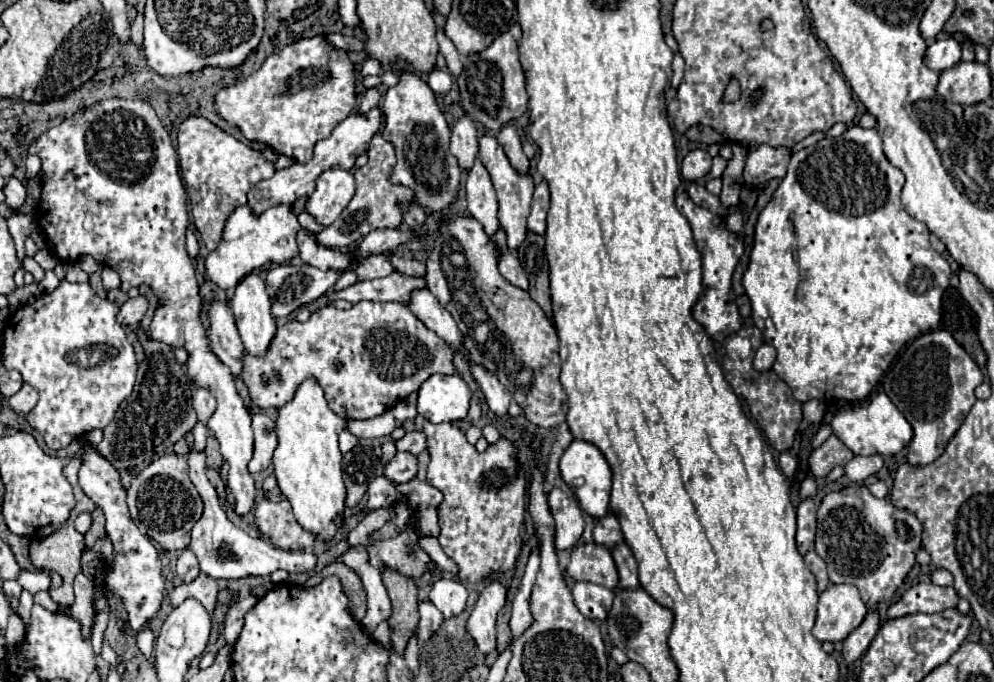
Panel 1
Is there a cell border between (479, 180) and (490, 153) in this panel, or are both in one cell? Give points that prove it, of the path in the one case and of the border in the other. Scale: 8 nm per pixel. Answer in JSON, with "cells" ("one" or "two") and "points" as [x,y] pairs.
{"cells":"two","points":[[478,156],[481,158],[482,164],[485,165],[485,169],[489,172],[496,191],[498,218],[501,227]]}

